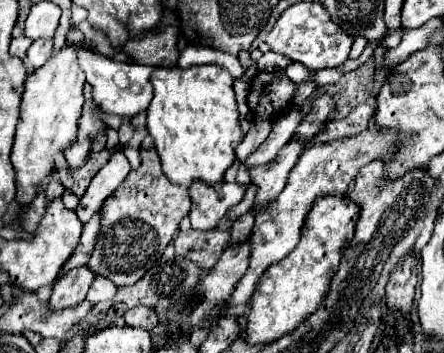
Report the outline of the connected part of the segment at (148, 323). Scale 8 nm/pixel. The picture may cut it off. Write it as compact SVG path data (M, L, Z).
M133 307L131 311L127 311L127 313L123 315L123 319L125 319L127 325L143 327L143 329L147 329L147 331L151 331L153 327L157 327L157 323L159 323L159 317L157 317L155 311L149 309L149 307Z

